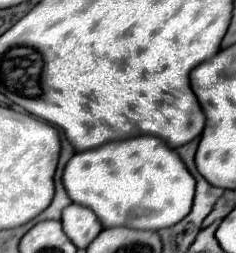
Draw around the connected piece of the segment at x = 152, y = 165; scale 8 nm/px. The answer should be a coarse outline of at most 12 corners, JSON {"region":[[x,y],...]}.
{"region":[[148,135],[76,153],[62,181],[104,229],[160,231],[194,177]]}

